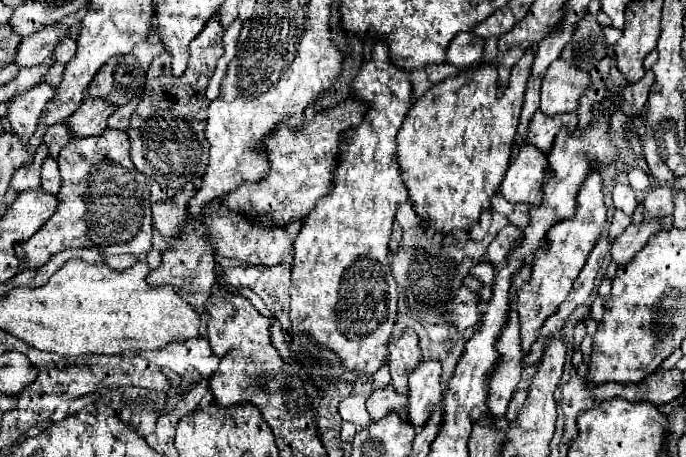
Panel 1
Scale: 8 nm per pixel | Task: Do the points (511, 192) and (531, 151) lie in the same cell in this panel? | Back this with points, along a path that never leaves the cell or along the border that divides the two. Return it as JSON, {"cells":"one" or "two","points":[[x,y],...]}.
{"cells":"one","points":[[507,185]]}

